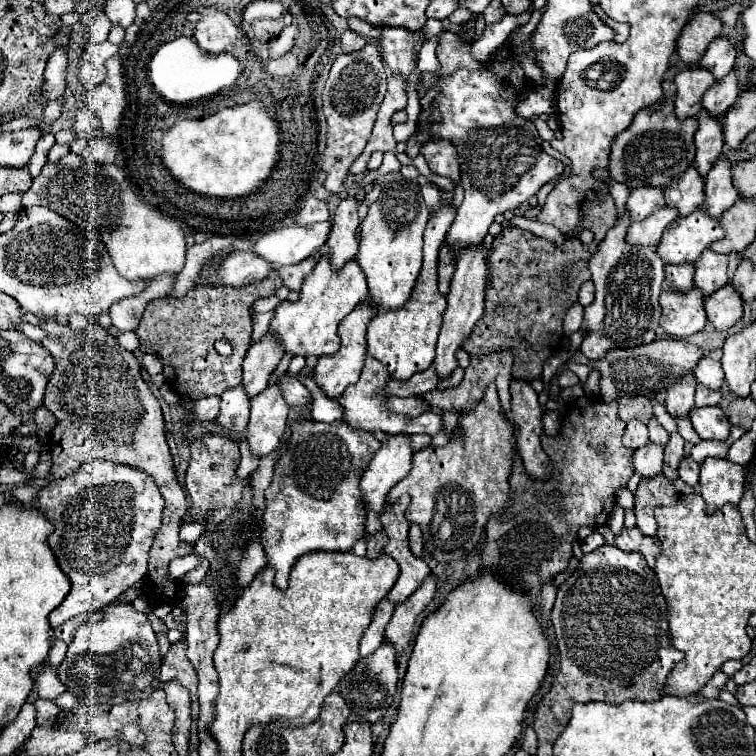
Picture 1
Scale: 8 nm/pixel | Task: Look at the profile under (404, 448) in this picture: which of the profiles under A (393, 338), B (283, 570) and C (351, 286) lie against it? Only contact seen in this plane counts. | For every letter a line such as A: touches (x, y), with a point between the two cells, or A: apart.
A: apart
B: touches (361, 478)
C: apart

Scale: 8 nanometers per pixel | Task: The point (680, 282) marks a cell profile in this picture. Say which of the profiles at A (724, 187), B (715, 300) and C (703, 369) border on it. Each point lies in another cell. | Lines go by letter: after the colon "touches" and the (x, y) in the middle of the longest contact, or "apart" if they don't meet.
A: apart
B: apart
C: apart

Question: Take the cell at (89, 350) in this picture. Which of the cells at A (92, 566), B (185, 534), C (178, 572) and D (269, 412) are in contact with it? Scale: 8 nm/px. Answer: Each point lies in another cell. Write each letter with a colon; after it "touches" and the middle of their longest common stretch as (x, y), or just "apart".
A: touches (153, 481)
B: touches (182, 539)
C: touches (169, 564)
D: apart

